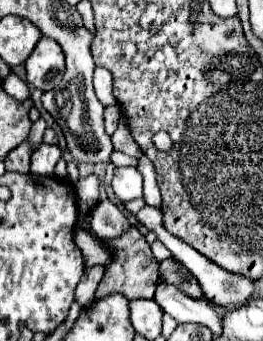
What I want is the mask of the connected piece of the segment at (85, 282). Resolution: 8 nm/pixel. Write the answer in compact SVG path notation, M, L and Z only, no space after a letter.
M93 265L93 267L89 267L89 269L85 271L83 279L79 281L79 285L77 285L77 289L75 289L75 299L77 299L83 307L87 307L87 305L93 303L93 293L95 293L99 281L103 279L103 275L105 275L105 265Z

